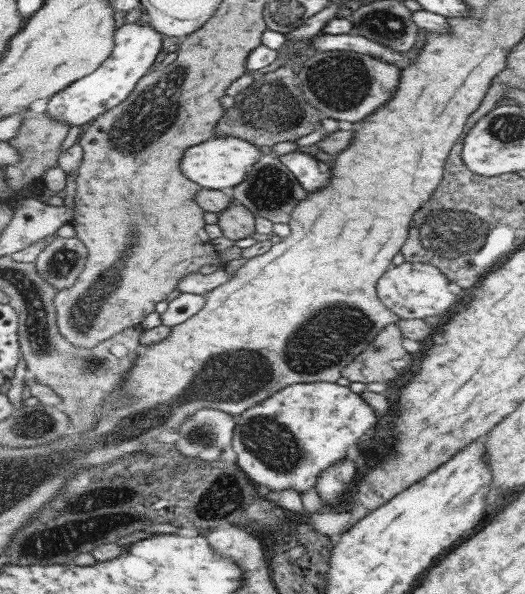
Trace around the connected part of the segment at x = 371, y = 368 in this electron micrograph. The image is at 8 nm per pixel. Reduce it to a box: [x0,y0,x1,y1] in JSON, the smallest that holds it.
[343,323,410,384]

